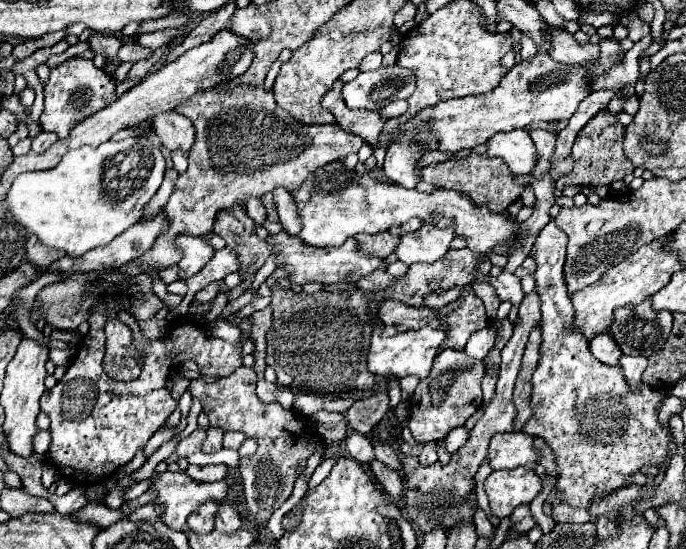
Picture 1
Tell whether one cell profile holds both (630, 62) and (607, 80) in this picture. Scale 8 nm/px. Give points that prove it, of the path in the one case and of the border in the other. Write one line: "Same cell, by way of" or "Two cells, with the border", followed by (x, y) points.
Same cell, by way of (625, 76)

